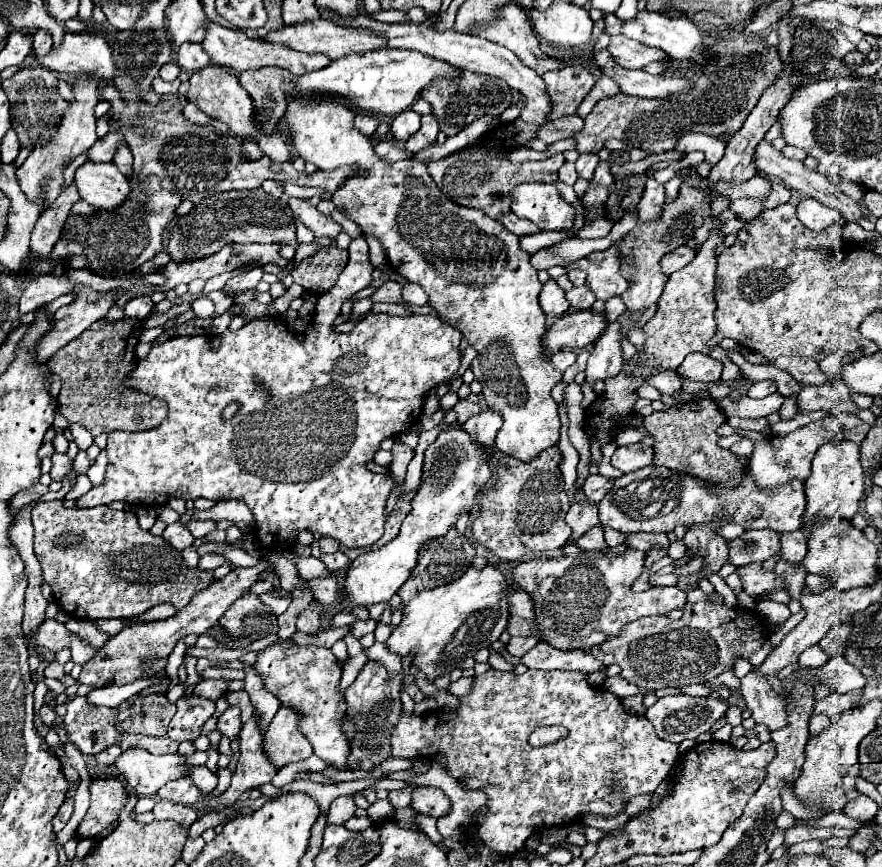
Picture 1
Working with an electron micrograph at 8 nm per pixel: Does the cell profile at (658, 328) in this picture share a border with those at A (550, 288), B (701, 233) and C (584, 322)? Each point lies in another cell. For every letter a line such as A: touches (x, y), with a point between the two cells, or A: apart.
A: apart
B: touches (708, 232)
C: apart

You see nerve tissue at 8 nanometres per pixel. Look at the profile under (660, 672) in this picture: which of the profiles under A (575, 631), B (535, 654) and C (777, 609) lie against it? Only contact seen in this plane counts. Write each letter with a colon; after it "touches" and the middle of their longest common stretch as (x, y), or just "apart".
A: touches (622, 628)
B: touches (594, 657)
C: touches (761, 615)

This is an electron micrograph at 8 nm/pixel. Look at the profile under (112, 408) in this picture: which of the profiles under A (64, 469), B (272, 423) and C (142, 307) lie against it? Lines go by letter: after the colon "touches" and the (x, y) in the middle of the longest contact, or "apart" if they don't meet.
A: apart
B: touches (148, 393)
C: touches (133, 317)

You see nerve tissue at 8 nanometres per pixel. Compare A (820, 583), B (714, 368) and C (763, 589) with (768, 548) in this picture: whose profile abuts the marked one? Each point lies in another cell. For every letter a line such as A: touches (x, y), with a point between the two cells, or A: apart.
A: apart
B: apart
C: touches (750, 563)

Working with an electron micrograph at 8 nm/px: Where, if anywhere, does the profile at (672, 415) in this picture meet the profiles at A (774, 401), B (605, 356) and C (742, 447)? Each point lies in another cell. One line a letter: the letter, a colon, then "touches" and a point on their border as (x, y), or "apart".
A: touches (720, 408)
B: apart
C: touches (733, 453)

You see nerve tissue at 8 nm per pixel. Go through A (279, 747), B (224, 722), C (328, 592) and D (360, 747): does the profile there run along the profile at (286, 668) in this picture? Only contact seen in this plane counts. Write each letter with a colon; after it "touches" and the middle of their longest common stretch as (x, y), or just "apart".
A: touches (298, 726)
B: apart
C: apart
D: touches (348, 756)

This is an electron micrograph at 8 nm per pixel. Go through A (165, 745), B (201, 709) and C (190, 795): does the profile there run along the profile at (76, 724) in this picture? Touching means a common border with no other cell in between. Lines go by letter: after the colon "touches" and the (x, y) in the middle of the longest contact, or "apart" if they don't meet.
A: touches (140, 734)
B: touches (171, 719)
C: apart

